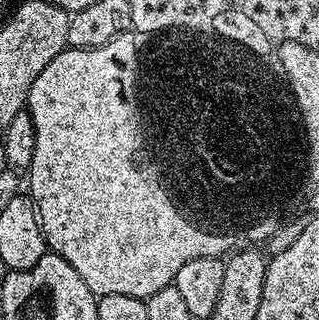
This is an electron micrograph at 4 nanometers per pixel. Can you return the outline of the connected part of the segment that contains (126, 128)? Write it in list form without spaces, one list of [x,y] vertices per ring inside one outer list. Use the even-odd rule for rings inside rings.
[[[122,34],[115,36],[103,48],[91,48],[90,50],[74,50],[66,48],[43,72],[39,72],[35,84],[31,84],[31,92],[27,103],[27,111],[34,121],[35,148],[34,159],[27,169],[27,190],[37,207],[37,219],[41,222],[41,231],[45,237],[45,245],[52,253],[63,256],[75,272],[79,272],[83,284],[91,288],[95,296],[103,294],[118,294],[119,296],[135,296],[136,298],[150,298],[155,292],[173,285],[173,278],[187,264],[187,260],[199,260],[199,256],[211,256],[219,258],[228,255],[231,250],[230,239],[222,235],[219,238],[209,238],[209,234],[202,234],[196,238],[191,227],[186,222],[181,222],[181,217],[173,214],[173,206],[164,202],[163,196],[159,196],[157,182],[152,182],[149,170],[141,167],[141,154],[139,153],[139,132],[135,128],[135,112],[133,110],[133,38],[124,38]]]

